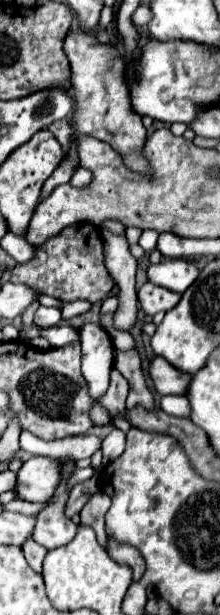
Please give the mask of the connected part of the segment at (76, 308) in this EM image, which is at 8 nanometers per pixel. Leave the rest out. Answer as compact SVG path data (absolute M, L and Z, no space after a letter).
M86 300L64 302L64 304L62 304L62 316L68 320L68 318L72 318L72 316L84 314L84 308L92 308L92 304L90 304L90 302L86 302Z

